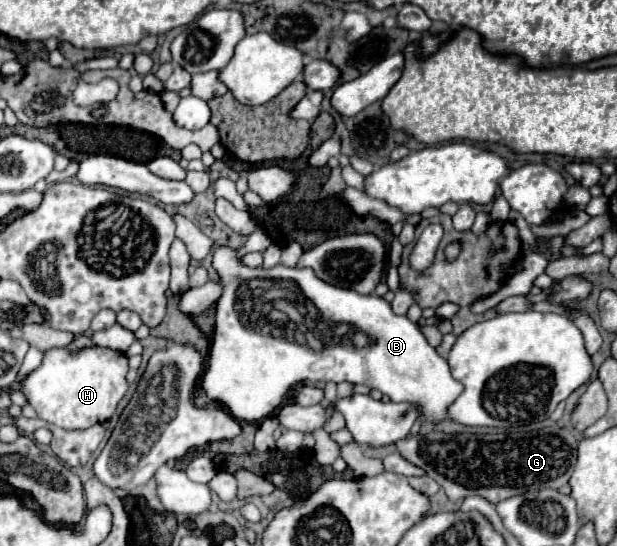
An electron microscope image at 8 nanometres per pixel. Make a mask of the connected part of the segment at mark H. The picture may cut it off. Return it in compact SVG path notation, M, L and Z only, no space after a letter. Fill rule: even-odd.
M95 345L79 351L47 349L43 351L41 365L21 381L21 393L39 419L67 431L87 429L113 417L119 401L129 389L125 379L127 371L127 357L121 351Z

